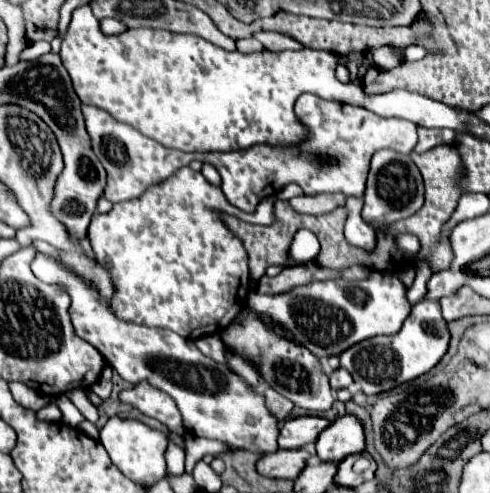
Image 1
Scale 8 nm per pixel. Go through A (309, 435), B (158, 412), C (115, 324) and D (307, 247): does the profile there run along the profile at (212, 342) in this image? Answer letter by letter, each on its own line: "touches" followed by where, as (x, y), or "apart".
A: apart
B: apart
C: touches (212, 358)
D: apart

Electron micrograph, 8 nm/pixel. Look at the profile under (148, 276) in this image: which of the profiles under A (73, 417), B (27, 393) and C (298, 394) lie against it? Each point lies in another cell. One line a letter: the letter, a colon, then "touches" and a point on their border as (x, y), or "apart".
A: apart
B: apart
C: touches (232, 320)

